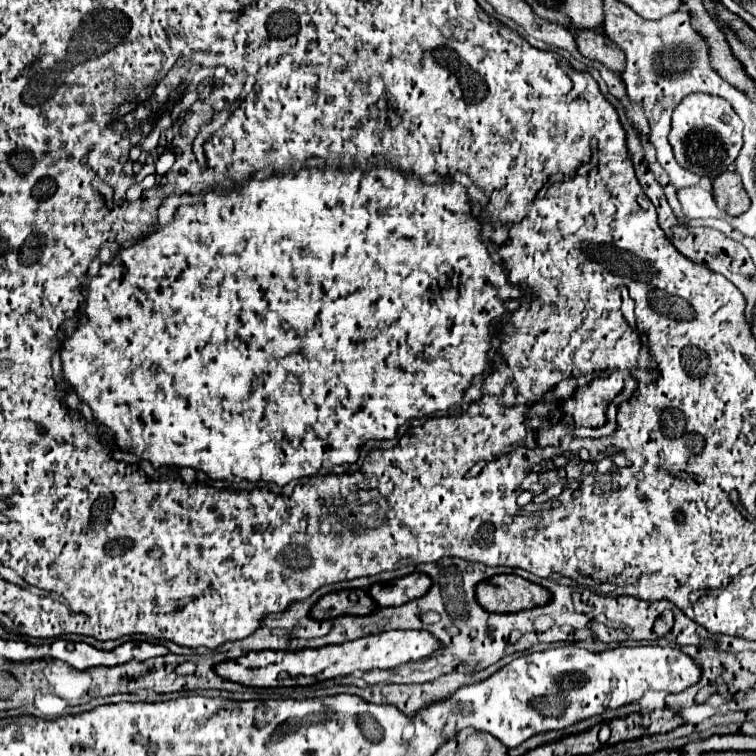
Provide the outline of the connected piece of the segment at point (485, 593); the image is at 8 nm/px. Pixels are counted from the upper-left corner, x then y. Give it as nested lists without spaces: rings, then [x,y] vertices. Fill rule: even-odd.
[[[496,575],[476,587],[478,603],[486,611],[518,613],[550,603],[552,595],[546,587],[526,581],[518,575]]]

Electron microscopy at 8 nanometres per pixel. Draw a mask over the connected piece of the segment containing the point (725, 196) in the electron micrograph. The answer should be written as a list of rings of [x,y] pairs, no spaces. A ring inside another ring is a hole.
[[[726,171],[714,179],[714,199],[716,205],[732,217],[742,215],[750,207],[750,197],[742,185],[742,179],[732,171]]]

